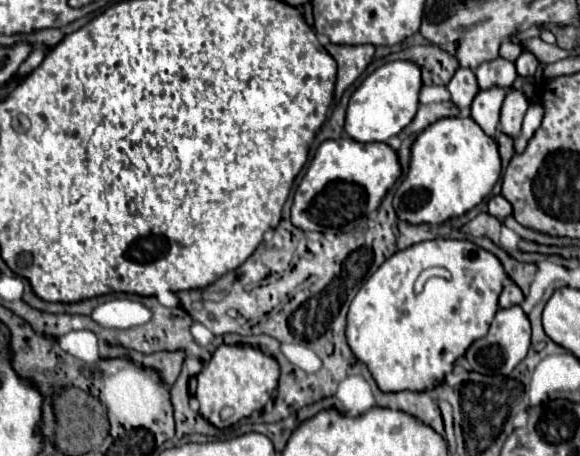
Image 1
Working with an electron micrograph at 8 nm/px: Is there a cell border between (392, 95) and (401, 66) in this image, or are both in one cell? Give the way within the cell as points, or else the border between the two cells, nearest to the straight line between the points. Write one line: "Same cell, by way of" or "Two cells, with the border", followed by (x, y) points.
Same cell, by way of (397, 81)

